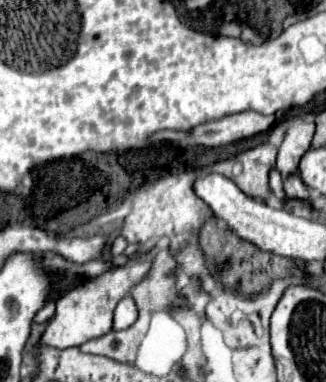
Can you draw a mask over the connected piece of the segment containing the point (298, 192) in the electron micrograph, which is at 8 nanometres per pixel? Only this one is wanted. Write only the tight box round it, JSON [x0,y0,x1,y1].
[284,174,310,200]

